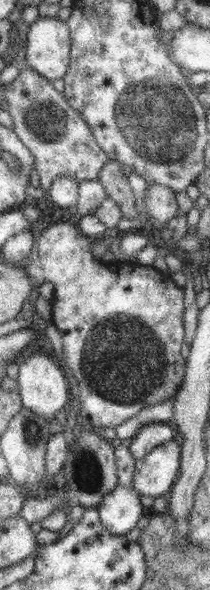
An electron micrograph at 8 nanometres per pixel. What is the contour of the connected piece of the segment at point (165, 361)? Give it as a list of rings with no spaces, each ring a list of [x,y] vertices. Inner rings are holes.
[[[75,219],[67,221],[52,221],[50,225],[42,232],[36,245],[36,254],[25,263],[25,268],[34,280],[34,288],[37,291],[44,282],[52,282],[55,285],[56,296],[55,306],[53,307],[53,322],[60,330],[64,340],[64,351],[68,365],[72,368],[82,390],[80,398],[82,400],[82,421],[94,424],[95,428],[118,428],[126,422],[130,422],[134,416],[138,416],[144,408],[168,401],[176,396],[185,384],[187,372],[189,369],[189,359],[182,356],[182,348],[186,344],[186,290],[178,286],[172,279],[172,274],[166,271],[160,271],[154,265],[142,265],[138,262],[126,260],[123,263],[112,258],[98,260],[92,253],[92,242],[95,238],[84,234],[80,228],[76,228]]]

